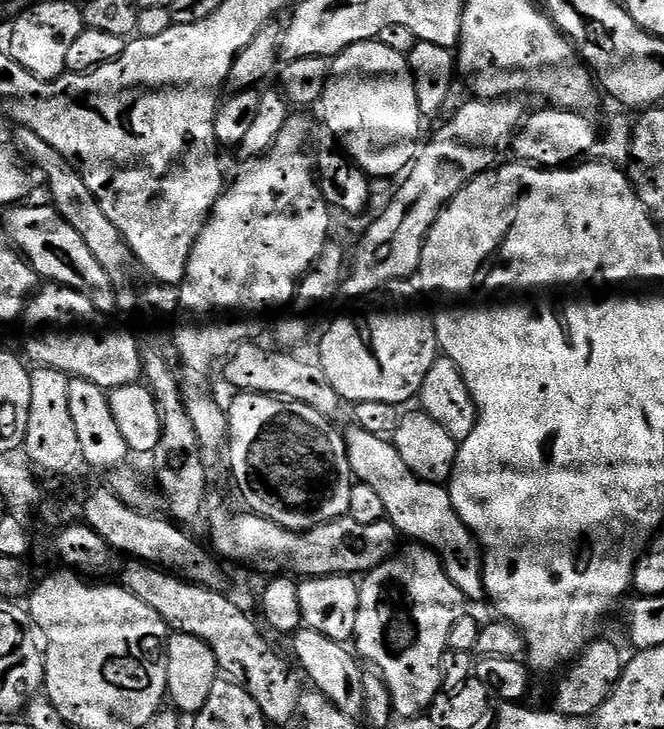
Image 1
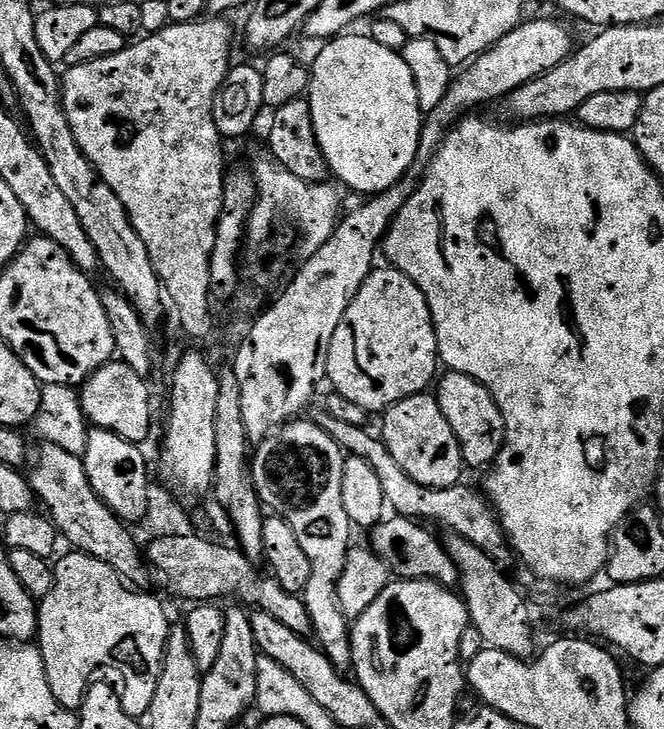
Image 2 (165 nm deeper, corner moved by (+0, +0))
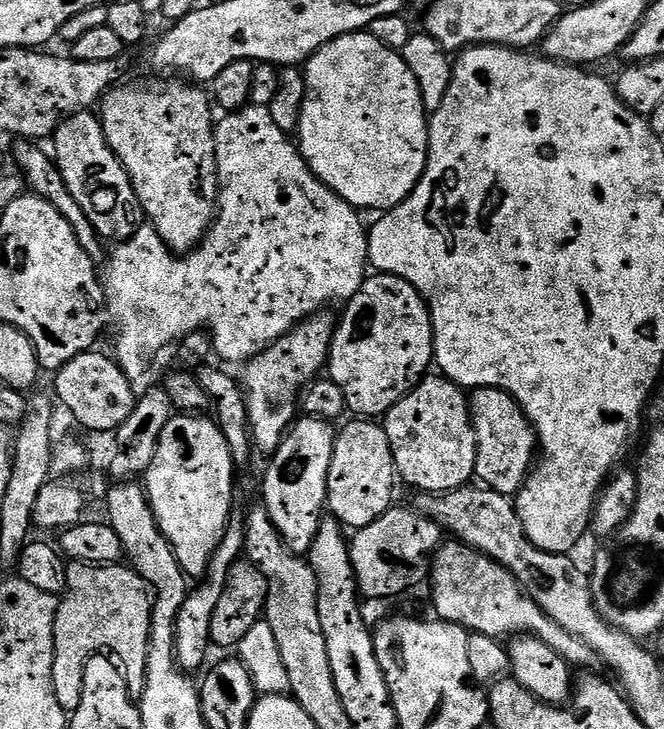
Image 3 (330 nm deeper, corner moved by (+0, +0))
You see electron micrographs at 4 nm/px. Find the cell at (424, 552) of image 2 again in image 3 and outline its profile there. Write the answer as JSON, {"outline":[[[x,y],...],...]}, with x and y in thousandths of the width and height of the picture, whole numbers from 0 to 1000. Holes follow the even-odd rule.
{"outline":[[[691,743],[664,745],[657,753],[655,763],[651,764],[648,775],[648,802],[651,801],[651,829],[657,833],[655,844],[661,849],[672,850],[678,856],[688,856],[705,863],[706,868],[724,867],[733,872],[748,875],[765,875],[773,870],[794,870],[797,872],[812,872],[822,886],[828,886],[857,912],[869,914],[875,911],[875,918],[886,919],[899,909],[895,892],[889,886],[878,883],[864,870],[846,864],[840,853],[834,853],[825,844],[806,829],[791,812],[780,804],[780,798],[773,793],[764,779],[758,779],[750,771],[744,771],[738,764],[729,763],[720,754],[706,752],[703,746]]]}

